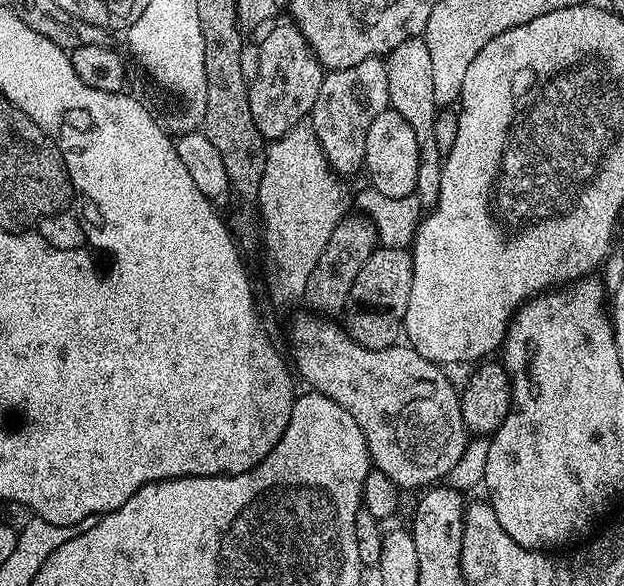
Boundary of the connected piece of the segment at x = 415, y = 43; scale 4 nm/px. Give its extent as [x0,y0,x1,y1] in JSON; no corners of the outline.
[385,36,443,207]

